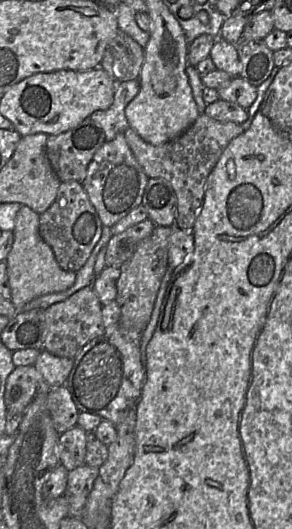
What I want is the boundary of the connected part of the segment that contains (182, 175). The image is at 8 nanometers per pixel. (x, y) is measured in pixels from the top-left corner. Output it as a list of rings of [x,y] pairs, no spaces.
[[[201,113],[182,135],[161,145],[147,143],[131,127],[125,131],[125,138],[149,179],[163,178],[170,182],[177,198],[175,225],[178,229],[191,231],[204,201],[205,184],[209,174],[230,141],[243,132],[241,124],[217,121]]]

